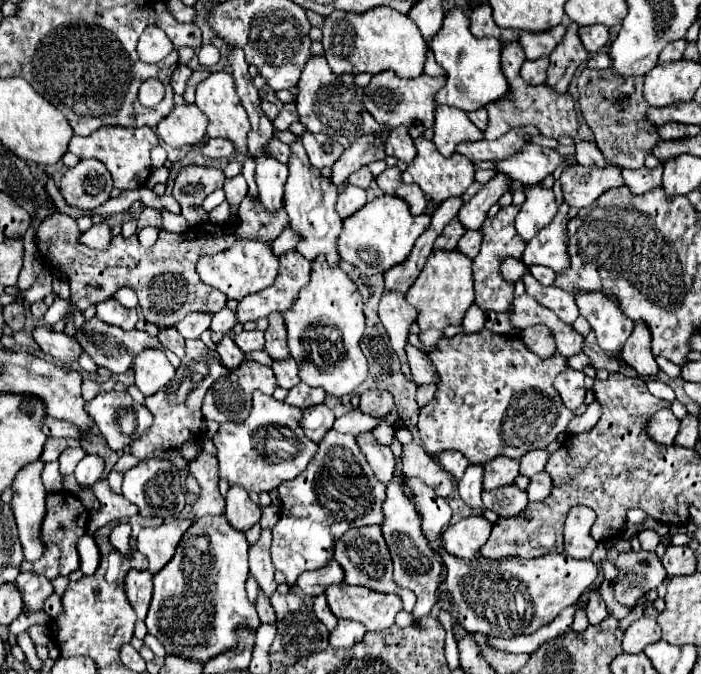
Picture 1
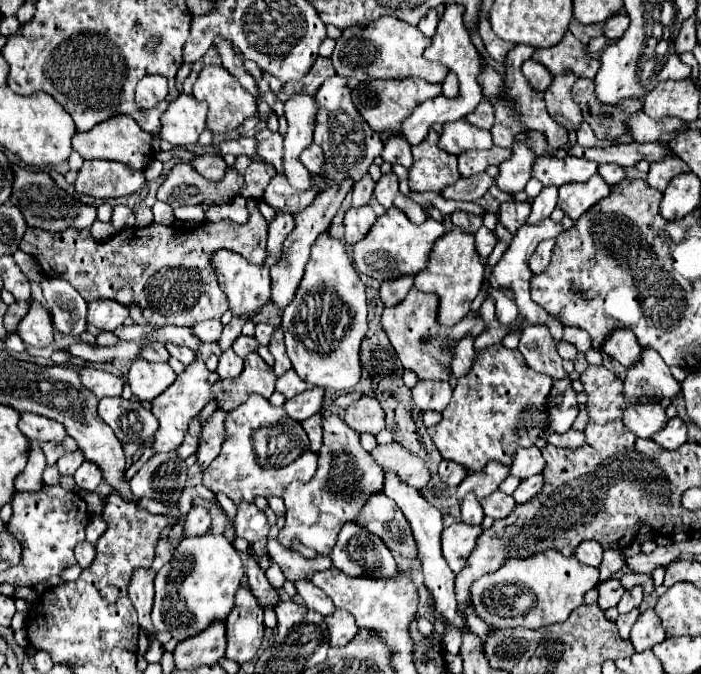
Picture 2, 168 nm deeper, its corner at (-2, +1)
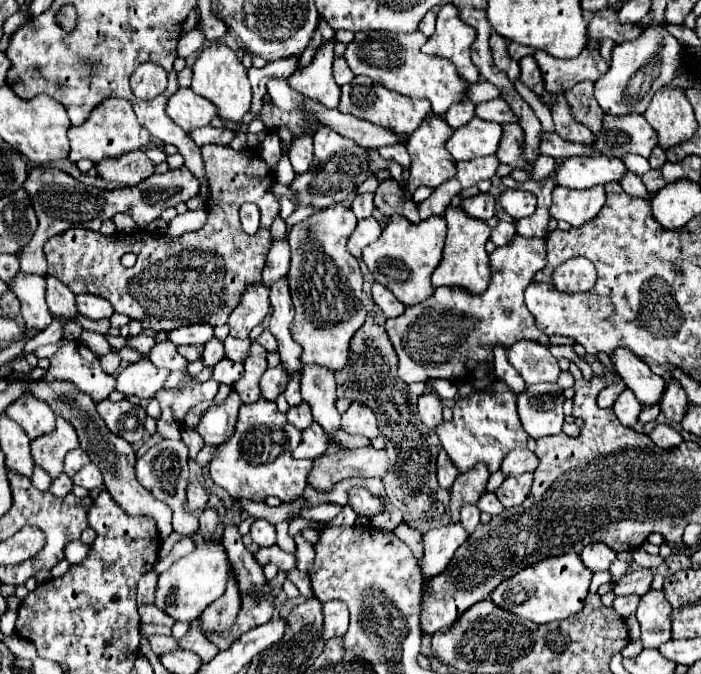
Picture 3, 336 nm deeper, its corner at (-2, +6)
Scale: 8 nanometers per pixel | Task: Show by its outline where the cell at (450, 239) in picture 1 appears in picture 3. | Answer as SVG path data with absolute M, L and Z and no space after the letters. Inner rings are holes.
M479 194L475 198L467 198L461 202L461 210L475 220L487 222L495 216L495 198L491 194Z

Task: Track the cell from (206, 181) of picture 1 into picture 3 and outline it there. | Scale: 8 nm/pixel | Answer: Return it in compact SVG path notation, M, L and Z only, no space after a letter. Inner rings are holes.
M31 168L25 184L25 192L29 194L31 206L37 214L39 226L37 232L33 234L31 242L23 248L23 254L19 256L21 260L21 270L25 274L37 274L45 276L47 274L47 262L41 258L41 246L55 234L61 234L69 228L89 228L89 230L99 230L101 222L105 218L113 218L117 212L129 214L139 228L149 226L153 220L159 218L161 210L175 206L179 202L187 202L189 198L195 198L199 192L199 180L185 168L177 170L167 170L165 174L153 174L147 180L139 182L133 188L117 188L117 190L101 190L93 186L83 186L69 174L57 170L57 168Z

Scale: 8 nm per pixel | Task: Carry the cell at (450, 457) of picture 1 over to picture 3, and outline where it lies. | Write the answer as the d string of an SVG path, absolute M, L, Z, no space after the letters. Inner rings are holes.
M445 452L439 454L437 458L437 480L443 488L451 488L451 484L455 482L455 478L459 476L459 470L455 468L455 464L447 458Z

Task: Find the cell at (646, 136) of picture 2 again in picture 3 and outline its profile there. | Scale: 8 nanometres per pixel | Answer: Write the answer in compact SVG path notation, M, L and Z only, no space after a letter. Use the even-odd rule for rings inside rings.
M643 114L605 116L595 144L605 156L621 158L625 154L641 154L649 158L657 144L657 134Z

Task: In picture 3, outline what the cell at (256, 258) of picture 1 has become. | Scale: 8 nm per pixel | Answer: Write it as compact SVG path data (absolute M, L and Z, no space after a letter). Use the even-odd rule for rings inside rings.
M253 282L245 288L239 304L229 316L231 336L247 338L251 328L261 324L269 312L269 286L263 282Z

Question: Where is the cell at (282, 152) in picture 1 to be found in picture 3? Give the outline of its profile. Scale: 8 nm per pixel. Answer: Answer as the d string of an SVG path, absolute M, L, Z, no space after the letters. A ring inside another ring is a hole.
M205 126L201 130L193 130L193 134L189 134L193 138L193 142L197 146L205 146L205 144L223 144L229 146L229 142L235 138L235 132L227 130L227 128L211 128Z

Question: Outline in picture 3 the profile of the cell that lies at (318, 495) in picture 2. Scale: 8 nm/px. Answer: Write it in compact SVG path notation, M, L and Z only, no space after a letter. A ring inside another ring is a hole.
M303 366L301 394L303 394L303 400L311 406L313 418L323 426L323 430L329 438L329 448L323 456L333 456L333 454L345 452L345 448L335 440L335 434L343 428L339 424L341 414L335 408L333 374L329 374L329 370L321 370L321 366Z

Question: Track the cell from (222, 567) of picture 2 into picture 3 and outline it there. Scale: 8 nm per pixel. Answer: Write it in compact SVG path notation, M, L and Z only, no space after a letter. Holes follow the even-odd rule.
M213 538L209 542L203 540L203 544L195 546L191 554L177 560L169 570L159 574L157 608L169 614L175 622L193 622L213 600L225 592L231 570L233 568L229 564L225 546Z

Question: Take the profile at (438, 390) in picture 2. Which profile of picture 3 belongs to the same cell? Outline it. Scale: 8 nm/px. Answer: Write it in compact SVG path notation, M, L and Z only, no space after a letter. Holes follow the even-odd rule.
M421 394L417 400L417 408L419 408L419 416L425 426L435 428L437 424L443 422L443 418L441 418L443 406L441 406L441 400L437 394Z

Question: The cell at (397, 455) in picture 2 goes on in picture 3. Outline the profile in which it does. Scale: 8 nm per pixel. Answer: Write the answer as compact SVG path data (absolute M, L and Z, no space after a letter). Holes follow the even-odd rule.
M365 446L347 450L337 458L317 458L309 474L309 484L315 490L327 490L343 478L383 478L387 472L391 472L387 450L375 450L373 446Z

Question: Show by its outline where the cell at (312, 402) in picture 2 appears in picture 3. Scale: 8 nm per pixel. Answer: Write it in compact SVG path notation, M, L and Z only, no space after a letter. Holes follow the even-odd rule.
M301 402L299 406L289 408L289 412L287 412L287 420L289 420L289 424L297 426L299 430L305 430L305 428L313 422L313 416L311 416L311 410L309 410L307 402Z

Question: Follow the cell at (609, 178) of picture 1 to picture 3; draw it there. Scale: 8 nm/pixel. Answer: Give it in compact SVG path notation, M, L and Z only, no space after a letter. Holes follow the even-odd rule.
M555 186L553 204L549 206L549 214L555 220L565 220L573 228L585 224L595 218L605 202L603 186L593 186L587 190L571 190L563 186Z

